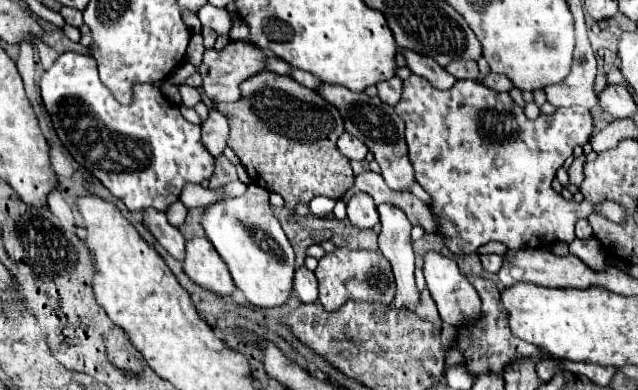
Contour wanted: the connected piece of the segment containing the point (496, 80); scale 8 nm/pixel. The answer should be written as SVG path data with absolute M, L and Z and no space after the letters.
M489 72L485 78L481 78L481 82L485 86L489 86L491 90L495 90L495 92L509 92L513 88L513 84L509 82L509 78L505 78L501 74L493 74L493 72Z

